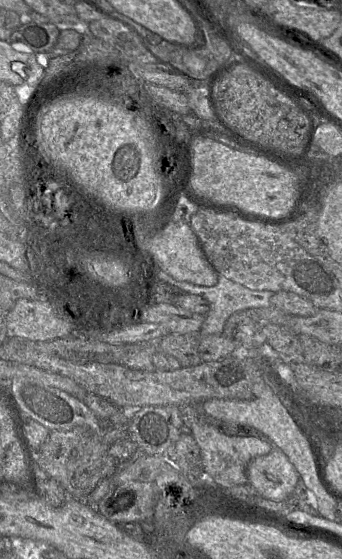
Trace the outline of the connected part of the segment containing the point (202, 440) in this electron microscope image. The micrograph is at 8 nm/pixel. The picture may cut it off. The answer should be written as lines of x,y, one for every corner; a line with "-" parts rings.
207,423
193,425
190,433
200,449
204,475
223,487
247,483
246,468
250,461
258,456
269,454
273,449
270,441
264,441
256,437
236,436
225,433
216,426

